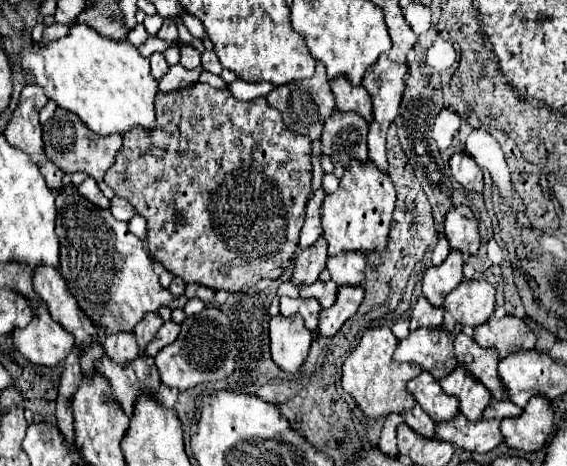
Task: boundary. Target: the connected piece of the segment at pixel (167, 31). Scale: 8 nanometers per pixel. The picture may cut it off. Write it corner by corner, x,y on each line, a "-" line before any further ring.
166,19
166,21
164,21
164,25
160,27
160,31
156,33
156,37
164,39
164,41
176,41
176,39
178,39
178,29
176,29
174,21

